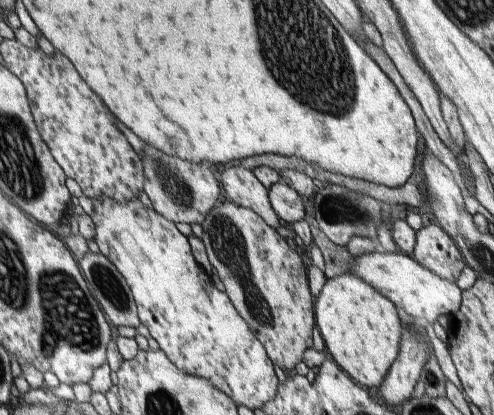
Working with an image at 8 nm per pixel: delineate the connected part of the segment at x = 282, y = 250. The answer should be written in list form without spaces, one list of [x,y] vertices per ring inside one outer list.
[[[233,202],[217,205],[201,224],[204,230],[201,239],[209,261],[216,268],[232,304],[267,349],[267,355],[283,373],[294,373],[296,364],[304,362],[305,352],[314,346],[315,306],[312,306],[309,280],[300,254],[255,209]]]

